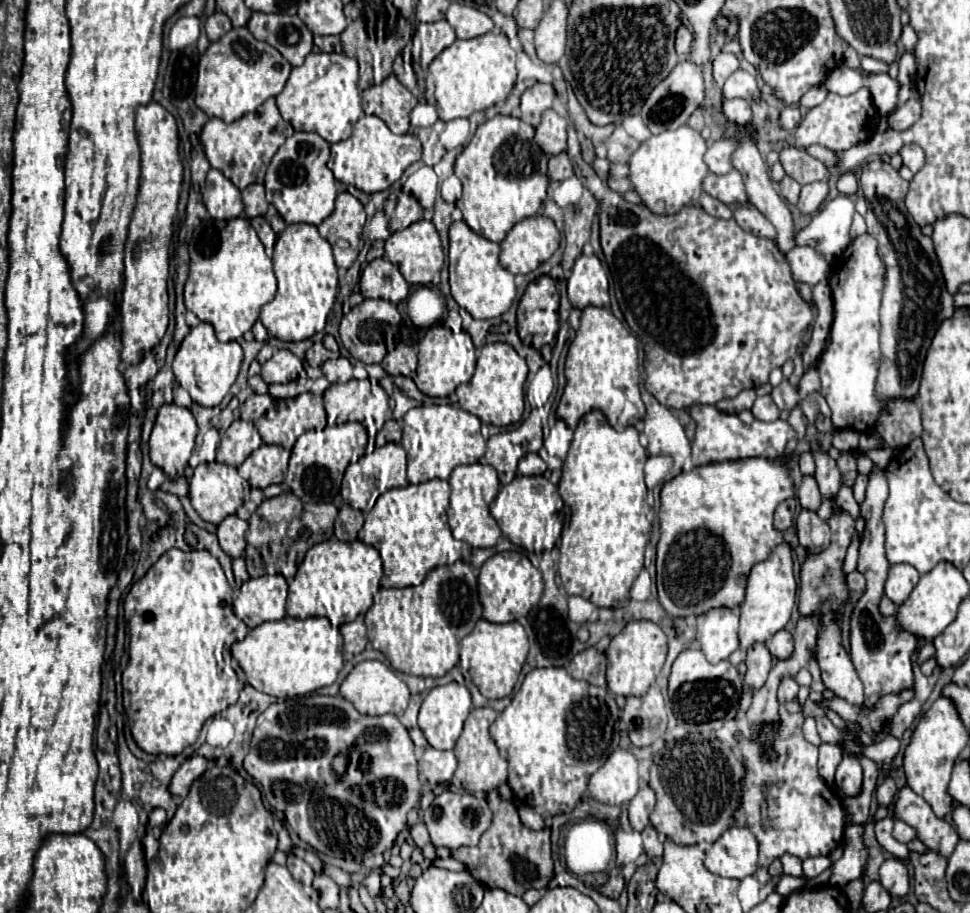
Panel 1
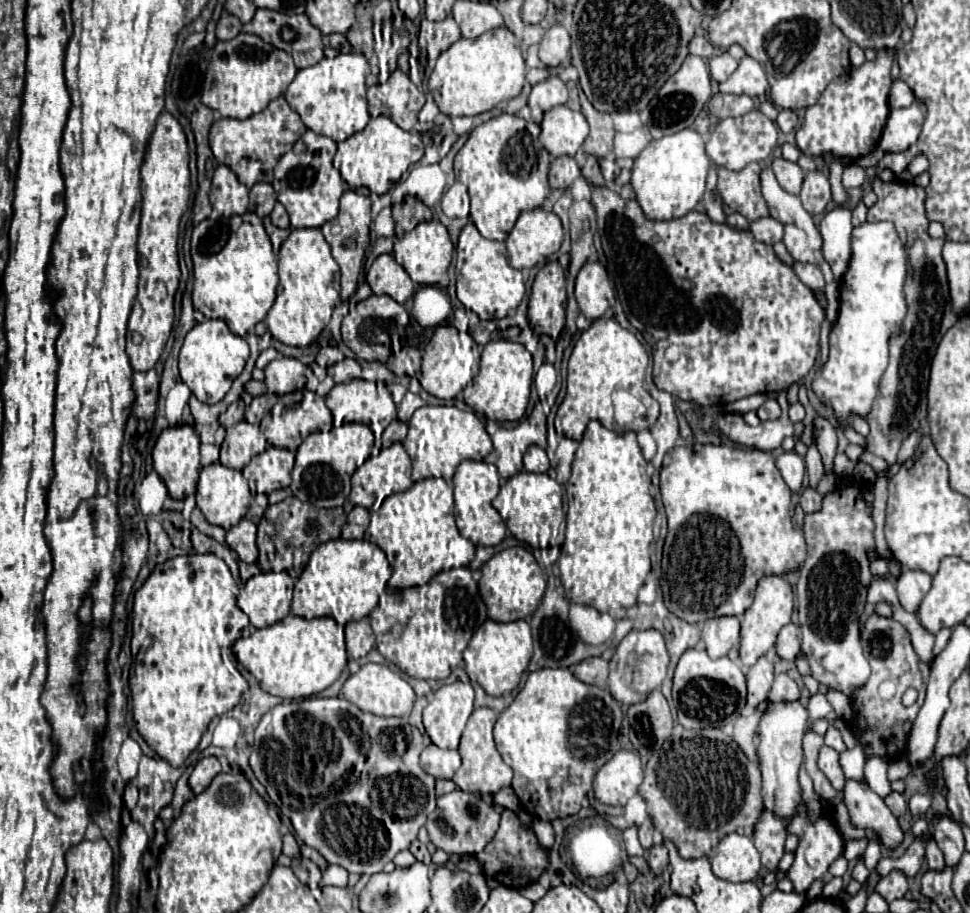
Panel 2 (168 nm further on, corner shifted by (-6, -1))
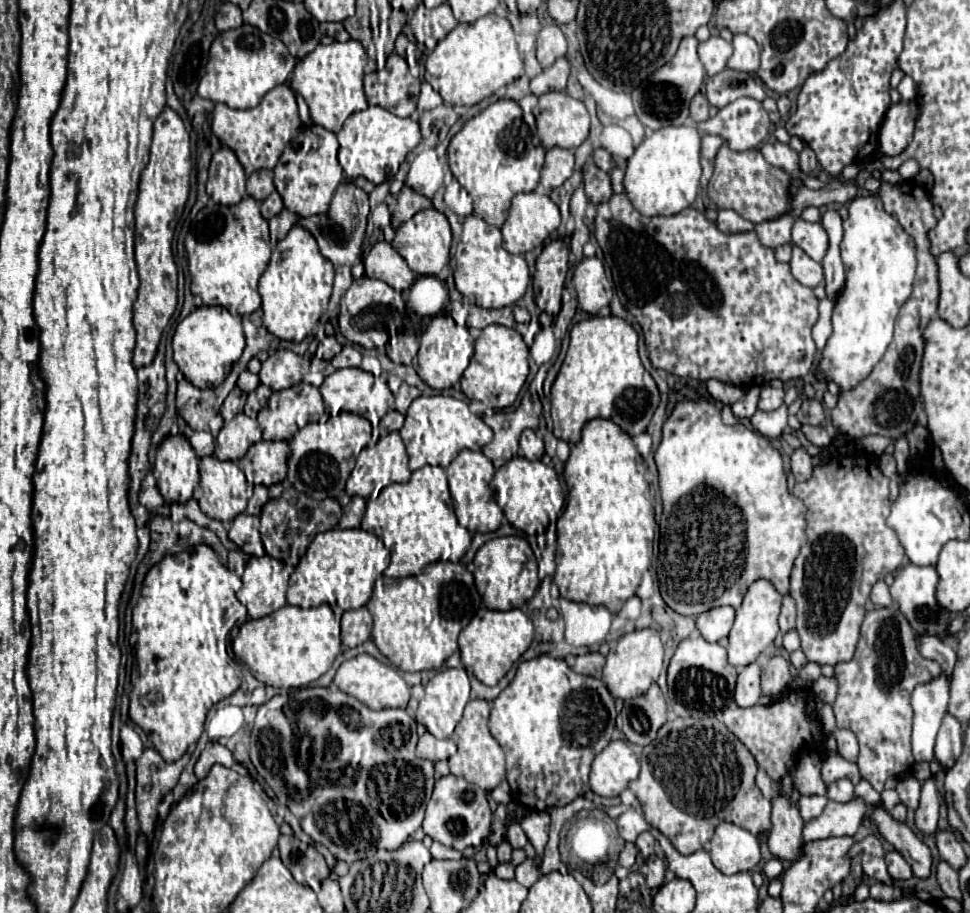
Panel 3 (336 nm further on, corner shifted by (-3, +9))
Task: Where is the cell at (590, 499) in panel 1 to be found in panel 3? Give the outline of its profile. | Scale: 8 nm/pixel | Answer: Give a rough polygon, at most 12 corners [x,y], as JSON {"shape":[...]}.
{"shape":[[629,435],[571,449],[553,581],[617,613],[651,563],[655,515]]}

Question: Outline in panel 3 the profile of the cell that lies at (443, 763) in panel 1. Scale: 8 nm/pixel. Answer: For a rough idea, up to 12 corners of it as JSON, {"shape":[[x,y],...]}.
{"shape":[[419,737],[417,755],[427,761],[449,759],[457,751],[451,739]]}

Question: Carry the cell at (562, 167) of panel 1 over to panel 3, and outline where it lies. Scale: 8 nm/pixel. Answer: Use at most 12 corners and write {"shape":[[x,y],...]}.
{"shape":[[549,149],[541,169],[541,185],[555,189],[573,173],[569,149]]}

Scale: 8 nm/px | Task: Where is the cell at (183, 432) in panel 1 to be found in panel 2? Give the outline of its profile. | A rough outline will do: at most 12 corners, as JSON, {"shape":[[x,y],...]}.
{"shape":[[190,425],[166,427],[154,469],[170,497],[196,491],[200,439]]}

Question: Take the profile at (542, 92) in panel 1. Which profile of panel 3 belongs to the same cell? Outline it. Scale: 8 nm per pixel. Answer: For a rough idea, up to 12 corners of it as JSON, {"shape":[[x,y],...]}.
{"shape":[[559,57],[531,81],[533,95],[563,91],[571,63]]}

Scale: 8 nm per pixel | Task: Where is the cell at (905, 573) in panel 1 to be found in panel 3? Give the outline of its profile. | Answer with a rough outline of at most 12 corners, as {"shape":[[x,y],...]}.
{"shape":[[905,565],[891,597],[915,635],[953,637],[935,567]]}

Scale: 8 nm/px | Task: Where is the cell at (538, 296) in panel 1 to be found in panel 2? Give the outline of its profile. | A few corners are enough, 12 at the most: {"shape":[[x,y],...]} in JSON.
{"shape":[[546,263],[534,283],[528,321],[558,339],[565,328],[562,267]]}

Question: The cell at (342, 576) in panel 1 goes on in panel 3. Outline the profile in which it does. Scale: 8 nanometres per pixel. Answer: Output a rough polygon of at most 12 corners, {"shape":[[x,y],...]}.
{"shape":[[363,529],[319,533],[287,603],[339,619],[369,601],[389,551]]}

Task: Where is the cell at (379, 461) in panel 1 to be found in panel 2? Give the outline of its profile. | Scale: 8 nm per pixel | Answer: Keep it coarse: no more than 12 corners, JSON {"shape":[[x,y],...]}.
{"shape":[[402,443],[352,475],[350,503],[376,511],[414,485]]}

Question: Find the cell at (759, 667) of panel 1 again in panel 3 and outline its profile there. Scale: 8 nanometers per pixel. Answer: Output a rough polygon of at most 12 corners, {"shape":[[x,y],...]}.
{"shape":[[751,663],[739,671],[735,703],[743,709],[761,697],[761,667]]}

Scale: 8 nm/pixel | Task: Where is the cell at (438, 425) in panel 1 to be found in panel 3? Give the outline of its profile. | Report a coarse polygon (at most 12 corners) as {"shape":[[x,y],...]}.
{"shape":[[417,397],[401,429],[409,469],[447,467],[493,431],[465,401]]}

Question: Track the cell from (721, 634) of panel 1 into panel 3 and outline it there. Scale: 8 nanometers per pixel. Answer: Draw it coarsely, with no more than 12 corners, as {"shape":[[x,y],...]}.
{"shape":[[713,607],[697,617],[703,639],[729,635],[733,607]]}

